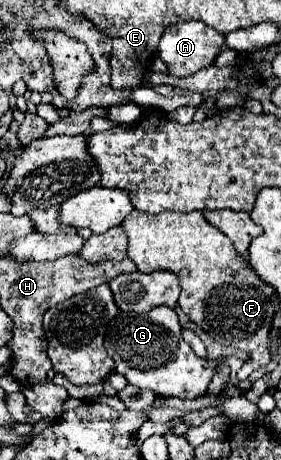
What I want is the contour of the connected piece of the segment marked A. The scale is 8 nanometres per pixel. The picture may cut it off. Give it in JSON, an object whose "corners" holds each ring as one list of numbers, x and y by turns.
{"corners":[[184,21,184,23,172,25,170,29,166,29,166,33,162,35,160,45,158,45,158,55,168,65,168,75,188,77,188,75,194,75,200,69,210,67,224,45,226,45,226,37,222,33,218,33,216,29,208,27,206,23]]}

